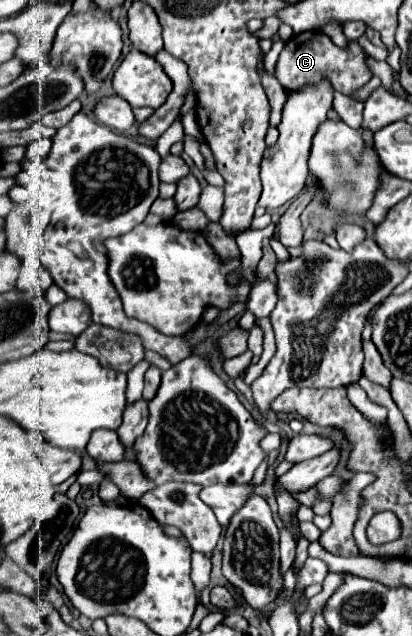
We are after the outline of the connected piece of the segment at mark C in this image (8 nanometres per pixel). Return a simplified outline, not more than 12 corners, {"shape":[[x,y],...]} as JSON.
{"shape":[[319,30],[295,34],[275,78],[297,90],[329,80],[353,94],[371,72],[357,42]]}

